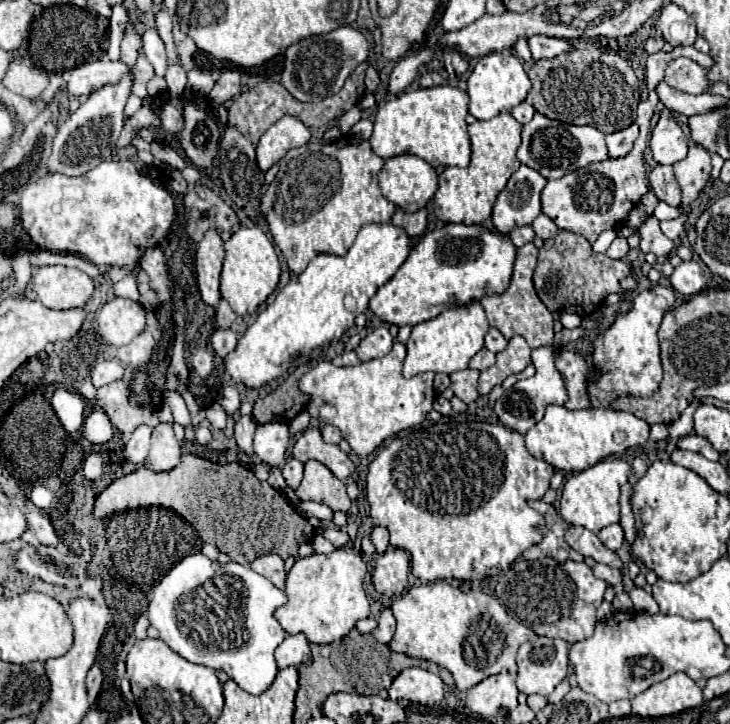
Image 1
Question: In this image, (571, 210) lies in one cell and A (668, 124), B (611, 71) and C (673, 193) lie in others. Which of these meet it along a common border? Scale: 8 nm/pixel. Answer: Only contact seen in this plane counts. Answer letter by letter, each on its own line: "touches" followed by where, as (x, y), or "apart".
A: touches (648, 138)
B: touches (636, 110)
C: touches (648, 180)

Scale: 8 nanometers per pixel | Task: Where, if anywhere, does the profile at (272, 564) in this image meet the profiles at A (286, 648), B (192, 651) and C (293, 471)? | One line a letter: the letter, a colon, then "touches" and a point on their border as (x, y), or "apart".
A: apart
B: touches (267, 579)
C: apart

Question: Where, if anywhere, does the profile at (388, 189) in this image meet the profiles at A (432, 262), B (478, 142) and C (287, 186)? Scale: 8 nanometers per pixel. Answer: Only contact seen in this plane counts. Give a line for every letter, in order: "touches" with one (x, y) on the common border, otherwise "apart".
A: apart
B: touches (437, 189)
C: touches (381, 190)

